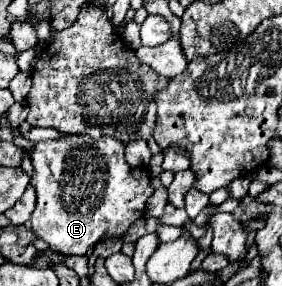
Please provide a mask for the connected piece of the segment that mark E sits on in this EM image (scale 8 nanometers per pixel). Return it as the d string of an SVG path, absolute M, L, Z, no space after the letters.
M62 134L56 140L38 142L32 152L30 160L34 166L34 174L30 184L36 190L38 204L32 212L32 230L38 238L46 240L52 248L66 254L80 254L84 256L86 250L98 244L102 238L120 238L126 230L146 212L146 200L154 192L150 186L150 172L146 168L134 168L124 160L124 144L110 136L102 136L94 140L92 136L84 134Z

